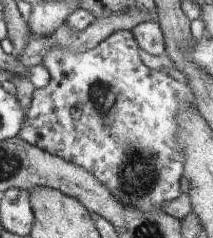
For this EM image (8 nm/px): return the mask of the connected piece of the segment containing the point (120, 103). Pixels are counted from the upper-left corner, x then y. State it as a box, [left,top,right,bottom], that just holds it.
[18,29,196,211]

